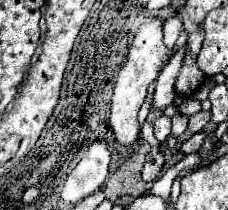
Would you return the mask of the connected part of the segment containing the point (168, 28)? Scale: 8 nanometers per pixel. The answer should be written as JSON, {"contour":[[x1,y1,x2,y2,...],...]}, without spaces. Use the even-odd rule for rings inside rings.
{"contour":[[170,16,164,23,164,43,172,49,176,44,180,34,184,31,182,21,178,16]]}

